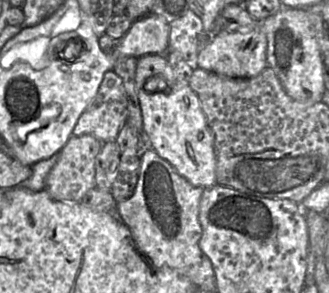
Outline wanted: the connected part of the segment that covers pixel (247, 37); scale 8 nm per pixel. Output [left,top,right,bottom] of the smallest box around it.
[196,28,268,78]

